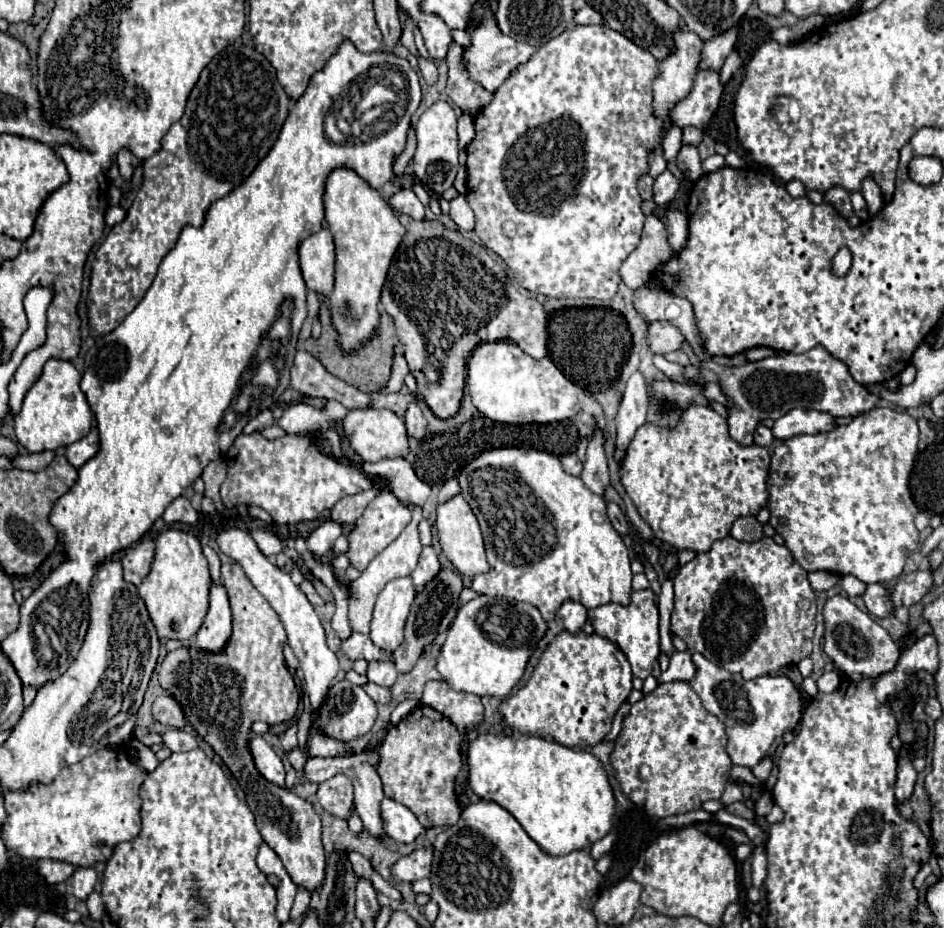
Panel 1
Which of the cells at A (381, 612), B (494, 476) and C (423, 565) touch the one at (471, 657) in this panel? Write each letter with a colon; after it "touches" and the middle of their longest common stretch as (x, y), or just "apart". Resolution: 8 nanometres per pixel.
A: apart
B: touches (518, 601)
C: apart

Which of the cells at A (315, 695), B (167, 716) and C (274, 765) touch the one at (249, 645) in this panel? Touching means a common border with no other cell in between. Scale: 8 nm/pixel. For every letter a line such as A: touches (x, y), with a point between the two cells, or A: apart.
A: touches (264, 597)
B: touches (181, 707)
C: touches (256, 766)

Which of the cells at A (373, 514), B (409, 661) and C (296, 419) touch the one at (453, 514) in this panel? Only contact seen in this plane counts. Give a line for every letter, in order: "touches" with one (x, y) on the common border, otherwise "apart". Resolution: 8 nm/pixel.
A: apart
B: touches (455, 570)
C: apart

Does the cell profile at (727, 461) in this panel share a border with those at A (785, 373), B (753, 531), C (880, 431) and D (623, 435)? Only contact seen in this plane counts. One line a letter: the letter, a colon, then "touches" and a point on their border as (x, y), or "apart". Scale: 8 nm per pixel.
A: touches (735, 439)
B: touches (740, 517)
C: touches (766, 480)
D: touches (634, 435)

